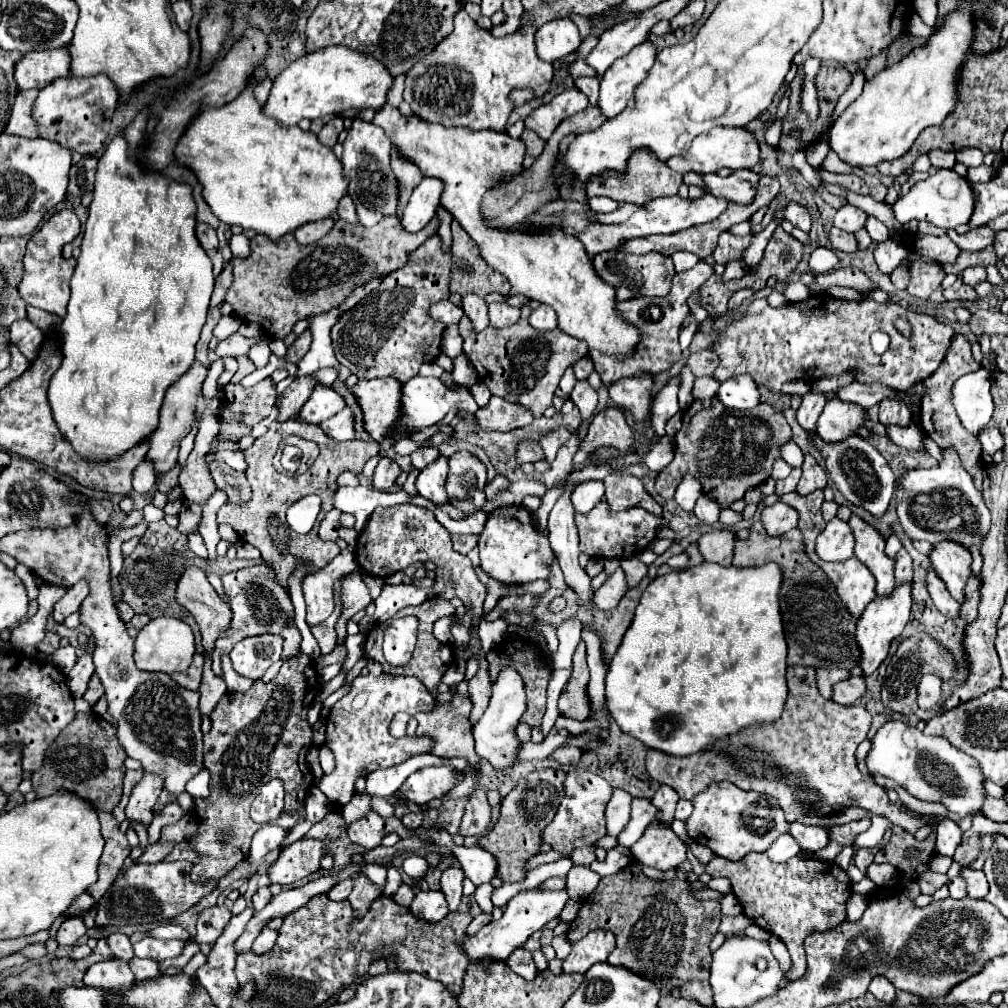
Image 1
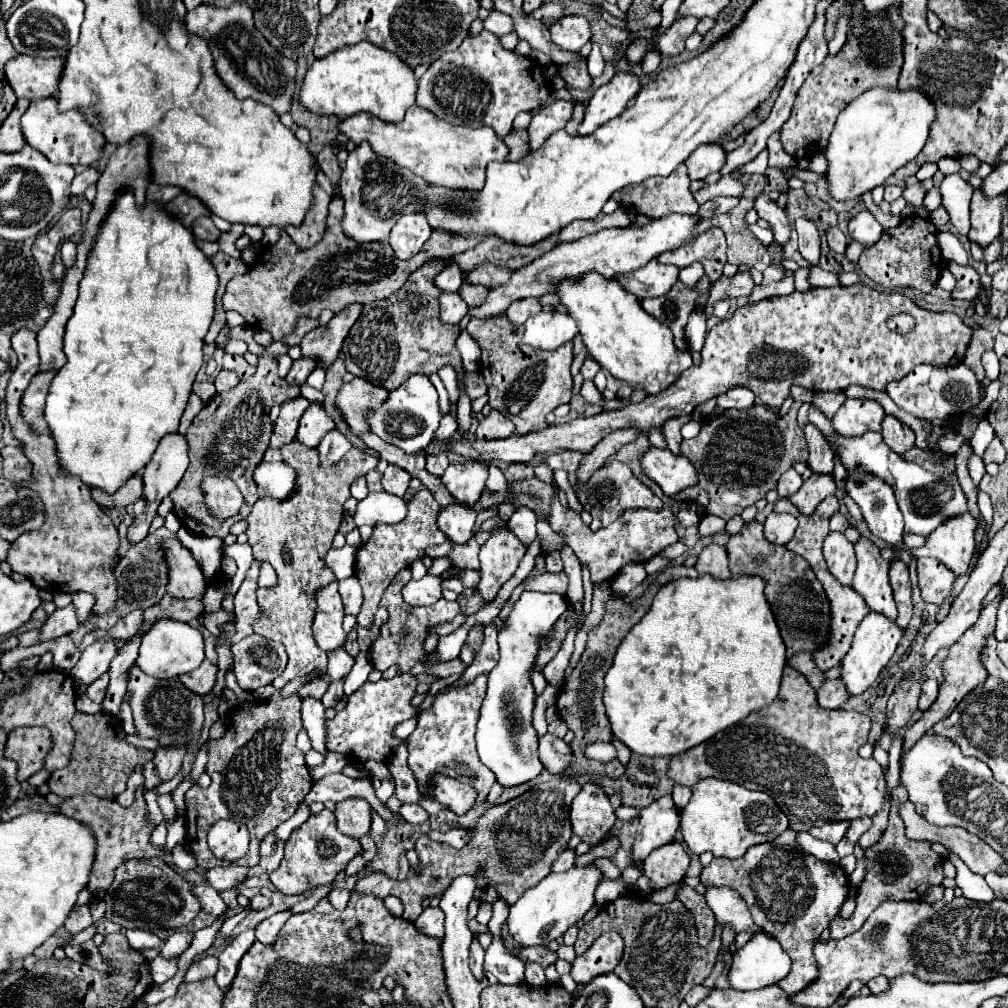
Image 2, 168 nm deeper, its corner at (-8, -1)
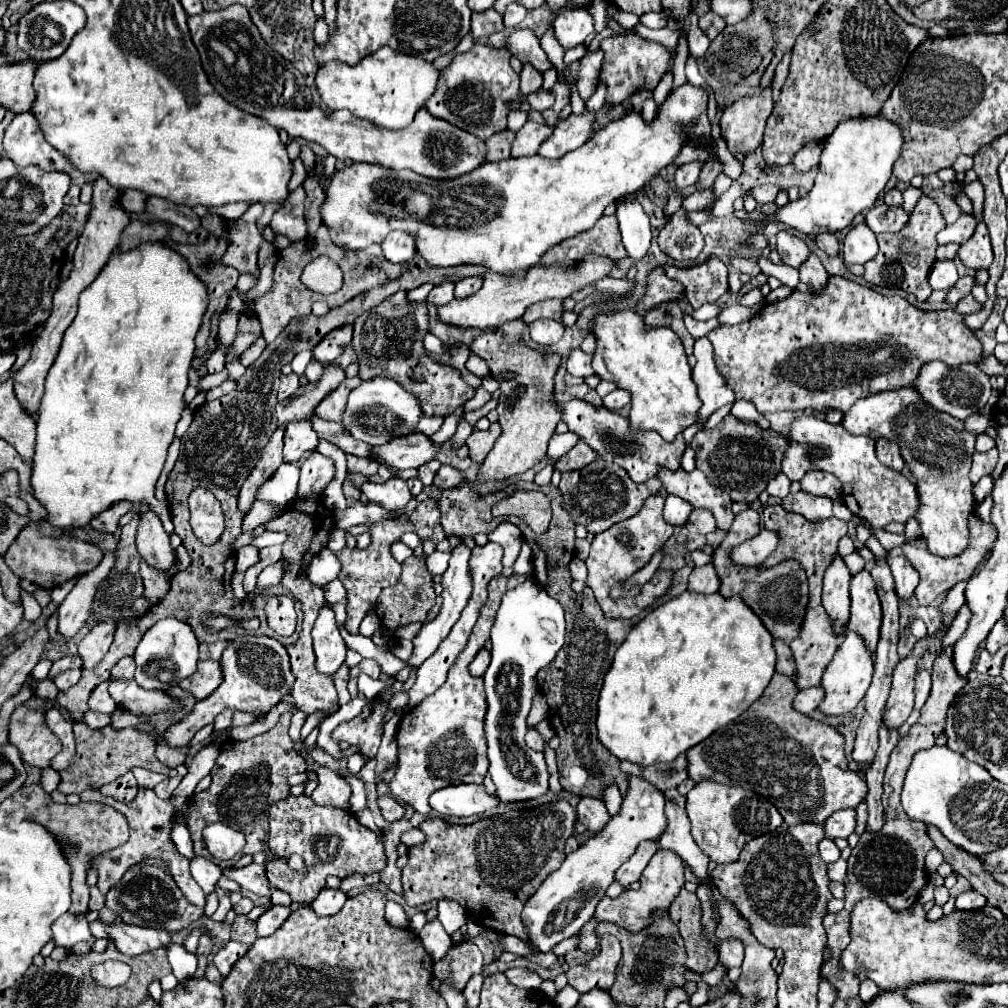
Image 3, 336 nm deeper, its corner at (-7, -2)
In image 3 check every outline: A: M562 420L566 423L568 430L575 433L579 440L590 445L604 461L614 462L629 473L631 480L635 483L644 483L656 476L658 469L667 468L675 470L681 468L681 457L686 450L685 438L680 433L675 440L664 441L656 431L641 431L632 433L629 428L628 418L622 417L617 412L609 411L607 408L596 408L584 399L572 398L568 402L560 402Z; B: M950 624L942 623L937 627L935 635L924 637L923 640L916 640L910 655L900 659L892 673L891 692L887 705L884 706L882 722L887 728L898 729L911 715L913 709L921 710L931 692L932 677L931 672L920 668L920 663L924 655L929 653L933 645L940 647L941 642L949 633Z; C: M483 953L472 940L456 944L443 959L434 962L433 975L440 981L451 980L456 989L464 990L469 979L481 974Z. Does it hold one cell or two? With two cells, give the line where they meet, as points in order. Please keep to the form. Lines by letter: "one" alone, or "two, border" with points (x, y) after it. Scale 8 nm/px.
A: one
B: two, border (919, 667), (913, 680), (914, 708)
C: one

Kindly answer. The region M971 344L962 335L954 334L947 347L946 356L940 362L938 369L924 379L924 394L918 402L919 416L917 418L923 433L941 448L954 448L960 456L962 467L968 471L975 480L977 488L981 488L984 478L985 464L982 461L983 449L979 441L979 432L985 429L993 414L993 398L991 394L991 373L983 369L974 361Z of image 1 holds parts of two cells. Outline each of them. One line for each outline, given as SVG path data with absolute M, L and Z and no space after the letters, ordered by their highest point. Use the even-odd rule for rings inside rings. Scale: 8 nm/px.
M954 334L951 343L947 347L946 356L940 362L938 369L924 379L923 387L924 394L918 402L919 416L917 418L919 426L921 426L923 433L932 441L936 442L941 448L954 448L960 456L962 467L968 471L975 480L977 488L981 488L984 478L985 464L982 461L983 449L979 438L963 427L962 422L958 418L958 414L952 406L951 390L955 380L961 376L973 373L981 369L980 365L974 361L971 352L971 344L962 335Z
M981 368L955 380L951 400L963 427L978 437L993 414L991 373Z

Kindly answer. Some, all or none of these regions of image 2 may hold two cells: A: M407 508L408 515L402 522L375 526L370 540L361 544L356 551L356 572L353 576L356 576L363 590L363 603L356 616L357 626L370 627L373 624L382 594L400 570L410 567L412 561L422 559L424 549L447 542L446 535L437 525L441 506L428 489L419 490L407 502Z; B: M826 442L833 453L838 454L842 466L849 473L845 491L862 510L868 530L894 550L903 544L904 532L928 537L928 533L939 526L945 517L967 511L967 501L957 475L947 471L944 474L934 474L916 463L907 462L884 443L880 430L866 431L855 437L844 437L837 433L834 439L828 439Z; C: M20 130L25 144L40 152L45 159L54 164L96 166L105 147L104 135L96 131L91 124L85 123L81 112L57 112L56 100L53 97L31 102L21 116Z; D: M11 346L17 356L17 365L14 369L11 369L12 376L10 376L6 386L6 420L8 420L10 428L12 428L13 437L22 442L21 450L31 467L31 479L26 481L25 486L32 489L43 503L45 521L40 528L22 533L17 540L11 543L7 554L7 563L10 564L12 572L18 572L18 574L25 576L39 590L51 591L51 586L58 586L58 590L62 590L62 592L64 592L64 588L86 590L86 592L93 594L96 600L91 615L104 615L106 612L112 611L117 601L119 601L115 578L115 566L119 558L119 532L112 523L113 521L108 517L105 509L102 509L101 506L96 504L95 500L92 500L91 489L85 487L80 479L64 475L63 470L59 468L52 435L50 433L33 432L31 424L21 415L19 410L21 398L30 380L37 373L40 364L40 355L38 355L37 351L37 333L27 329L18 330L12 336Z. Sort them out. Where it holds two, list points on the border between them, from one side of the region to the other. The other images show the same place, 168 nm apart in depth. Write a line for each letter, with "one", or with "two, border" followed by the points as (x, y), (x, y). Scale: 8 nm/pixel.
A: one
B: two, border (849, 475), (855, 482), (867, 477), (878, 478), (892, 490), (904, 531)
C: one
D: one

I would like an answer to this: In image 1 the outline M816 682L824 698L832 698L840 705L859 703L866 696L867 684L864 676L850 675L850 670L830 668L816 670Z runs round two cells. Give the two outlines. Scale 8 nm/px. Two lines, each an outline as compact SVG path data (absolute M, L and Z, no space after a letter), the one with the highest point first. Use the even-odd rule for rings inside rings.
M830 668L816 670L816 682L820 694L829 699L833 695L834 687L839 681L844 681L850 677L850 670Z
M850 676L844 681L839 681L834 687L833 695L830 697L840 705L850 706L859 703L866 696L867 684L864 676Z

